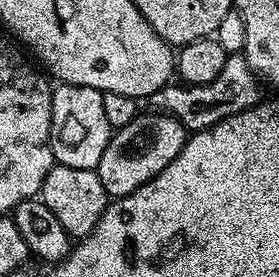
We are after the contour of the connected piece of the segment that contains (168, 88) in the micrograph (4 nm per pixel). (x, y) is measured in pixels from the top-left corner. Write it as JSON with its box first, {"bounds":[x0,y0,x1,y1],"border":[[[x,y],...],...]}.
{"bounds":[150,54,261,133],"border":[[[232,54],[226,66],[222,66],[222,74],[218,74],[214,82],[187,86],[180,82],[169,82],[151,96],[150,104],[157,113],[167,114],[173,120],[182,122],[189,133],[201,132],[203,128],[213,128],[218,122],[261,103],[260,88],[261,81],[252,73],[243,55]]]}

